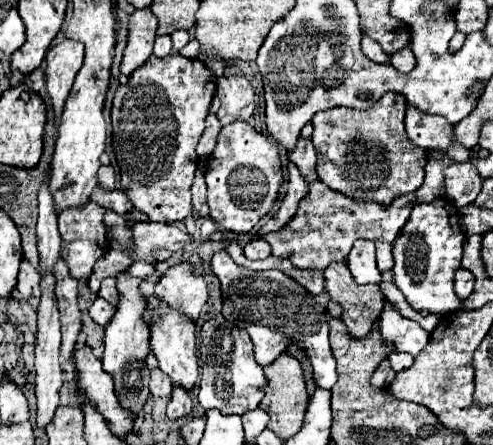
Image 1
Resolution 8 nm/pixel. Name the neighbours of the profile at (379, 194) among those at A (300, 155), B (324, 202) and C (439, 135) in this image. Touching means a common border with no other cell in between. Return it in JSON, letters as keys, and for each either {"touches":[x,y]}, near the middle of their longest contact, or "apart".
{"A":{"touches":[317,154]},"B":{"touches":[376,201]},"C":{"touches":[407,134]}}

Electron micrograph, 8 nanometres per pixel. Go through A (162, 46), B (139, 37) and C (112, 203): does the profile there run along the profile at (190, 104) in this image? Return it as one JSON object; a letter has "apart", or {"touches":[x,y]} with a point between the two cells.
{"A":{"touches":[162,58]},"B":{"touches":[141,66]},"C":{"touches":[128,198]}}

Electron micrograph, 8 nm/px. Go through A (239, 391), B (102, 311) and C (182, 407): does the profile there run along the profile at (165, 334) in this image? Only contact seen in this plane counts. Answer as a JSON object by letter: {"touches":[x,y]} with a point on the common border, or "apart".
{"A":{"touches":[197,355]},"B":"apart","C":{"touches":[181,387]}}

